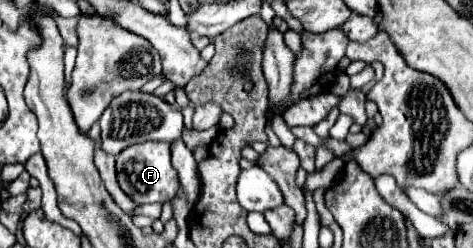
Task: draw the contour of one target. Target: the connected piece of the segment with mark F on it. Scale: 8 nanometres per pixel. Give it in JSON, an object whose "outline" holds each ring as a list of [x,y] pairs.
{"outline":[[[142,142],[124,148],[116,158],[116,172],[120,188],[136,204],[150,204],[150,202],[164,204],[172,200],[180,190],[178,172],[170,164],[170,144],[166,142]]]}

